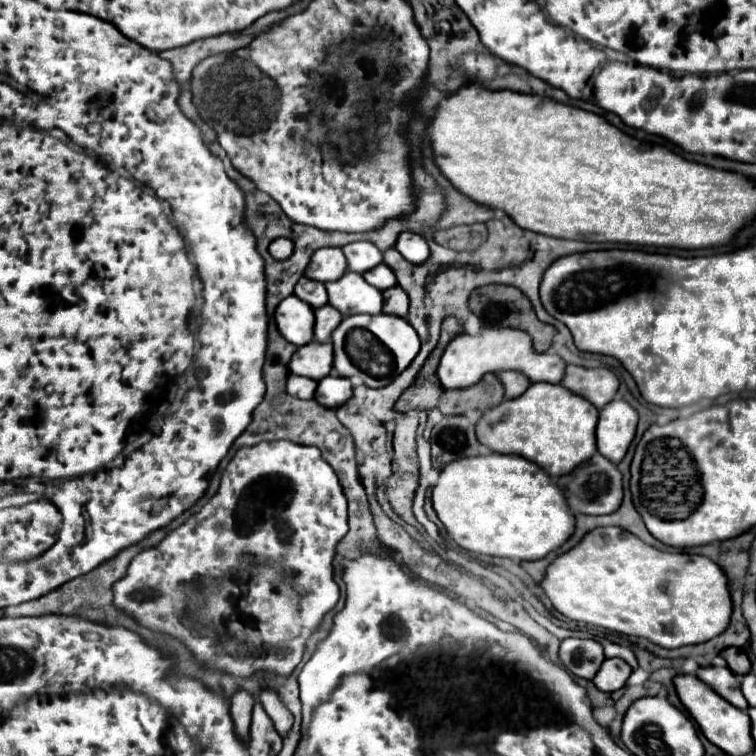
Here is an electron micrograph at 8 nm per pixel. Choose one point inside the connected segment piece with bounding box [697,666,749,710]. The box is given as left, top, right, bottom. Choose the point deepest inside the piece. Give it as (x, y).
(722, 680)

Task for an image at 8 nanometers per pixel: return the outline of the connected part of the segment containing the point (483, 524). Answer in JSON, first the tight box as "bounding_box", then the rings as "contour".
{"bounding_box":[433,454,575,560],"contour":[[[489,454],[489,456],[473,456],[473,458],[467,458],[467,460],[455,460],[455,464],[449,464],[441,476],[439,476],[439,482],[437,486],[433,488],[433,508],[439,516],[439,520],[443,522],[443,526],[447,528],[447,532],[451,534],[451,538],[465,550],[469,552],[475,552],[475,554],[487,554],[487,556],[505,556],[505,558],[513,558],[513,560],[541,560],[545,558],[549,552],[557,550],[559,546],[563,546],[575,532],[575,516],[571,514],[569,510],[569,504],[565,500],[565,494],[563,490],[557,486],[557,480],[551,478],[541,466],[537,466],[535,462],[531,460],[525,460],[525,458],[519,458],[515,454]]]}

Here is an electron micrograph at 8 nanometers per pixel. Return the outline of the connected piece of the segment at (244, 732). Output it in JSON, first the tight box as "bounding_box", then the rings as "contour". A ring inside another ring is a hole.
{"bounding_box":[231,690,255,740],"contour":[[[237,690],[231,698],[231,716],[235,720],[235,730],[243,740],[249,738],[249,724],[251,724],[251,710],[253,710],[255,698],[247,690]]]}

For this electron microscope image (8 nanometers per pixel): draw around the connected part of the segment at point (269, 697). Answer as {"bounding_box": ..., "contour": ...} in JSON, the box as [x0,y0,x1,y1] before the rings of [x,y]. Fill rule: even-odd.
{"bounding_box":[259,688,291,736],"contour":[[[265,688],[259,692],[259,702],[263,704],[263,708],[271,716],[271,720],[275,720],[275,728],[279,728],[279,734],[285,736],[291,728],[291,712],[285,708],[281,696],[275,690]]]}

